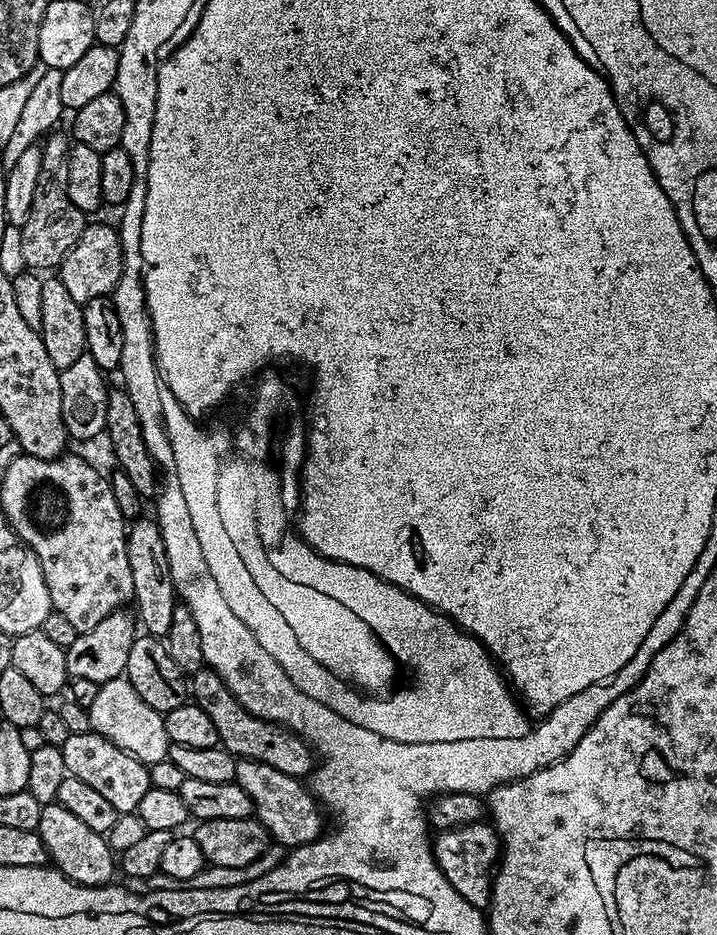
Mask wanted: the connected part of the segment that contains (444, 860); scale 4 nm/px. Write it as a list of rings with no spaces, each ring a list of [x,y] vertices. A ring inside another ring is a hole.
[[[481,822],[441,831],[435,837],[432,852],[450,886],[454,886],[454,890],[458,890],[458,894],[462,894],[470,906],[487,909],[492,902],[492,882],[502,855],[502,841],[495,827],[491,823]]]

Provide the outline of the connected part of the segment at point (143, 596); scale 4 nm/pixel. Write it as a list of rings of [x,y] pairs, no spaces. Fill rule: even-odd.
[[[144,514],[127,525],[126,558],[130,558],[130,575],[134,577],[132,600],[138,624],[147,635],[167,637],[170,621],[178,603],[176,587],[170,574],[170,558],[166,558],[166,542],[162,542],[160,523]]]

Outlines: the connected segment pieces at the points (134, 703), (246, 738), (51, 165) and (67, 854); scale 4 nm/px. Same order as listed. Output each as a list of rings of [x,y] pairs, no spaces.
[[[127,678],[111,680],[100,685],[98,698],[87,708],[91,731],[102,734],[114,746],[126,750],[142,763],[152,765],[168,759],[168,745],[164,717],[161,712],[146,706],[142,698],[138,698],[138,690],[130,686]]]
[[[205,666],[191,673],[190,696],[214,721],[220,739],[219,747],[225,748],[237,760],[266,762],[266,766],[274,766],[274,770],[282,770],[282,774],[297,778],[311,777],[318,760],[308,741],[272,720],[263,720],[250,714],[250,710],[241,706],[238,698],[234,698],[234,694],[226,686],[226,682],[222,682],[220,675],[211,668]]]
[[[49,135],[43,141],[42,174],[38,174],[38,187],[34,189],[34,202],[30,202],[30,218],[26,218],[23,228],[20,229],[22,258],[25,269],[28,270],[59,269],[66,254],[78,242],[86,223],[86,213],[78,210],[74,202],[70,202],[70,194],[66,190],[69,137],[54,135]]]
[[[55,802],[43,805],[36,833],[46,846],[49,861],[70,882],[91,888],[103,888],[113,883],[112,875],[117,875],[118,860],[105,833],[90,830],[90,826],[80,821],[73,811],[66,810],[66,806]]]

